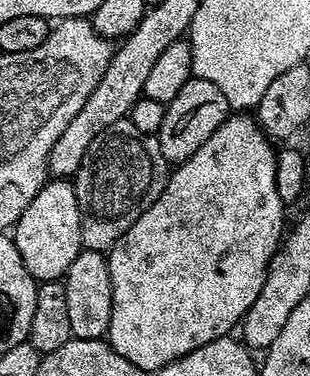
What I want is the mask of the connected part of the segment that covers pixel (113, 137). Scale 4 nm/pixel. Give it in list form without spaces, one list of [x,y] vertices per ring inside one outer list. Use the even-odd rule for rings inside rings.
[[[129,120],[111,123],[95,139],[91,139],[91,147],[87,147],[87,155],[83,155],[83,163],[79,163],[77,176],[72,178],[73,190],[79,203],[81,216],[81,248],[93,249],[96,253],[105,253],[129,230],[131,223],[159,199],[163,187],[169,182],[170,162],[163,159],[159,151],[156,136],[151,133],[140,133],[135,123]]]

